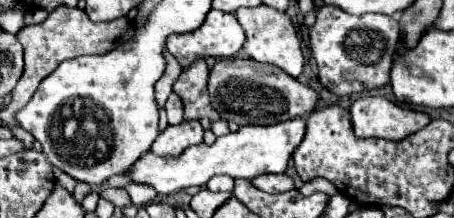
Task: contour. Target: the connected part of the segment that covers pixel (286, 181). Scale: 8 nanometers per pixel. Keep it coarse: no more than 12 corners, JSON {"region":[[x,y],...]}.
{"region":[[261,174],[251,180],[269,194],[287,192],[295,182],[287,174]]}

